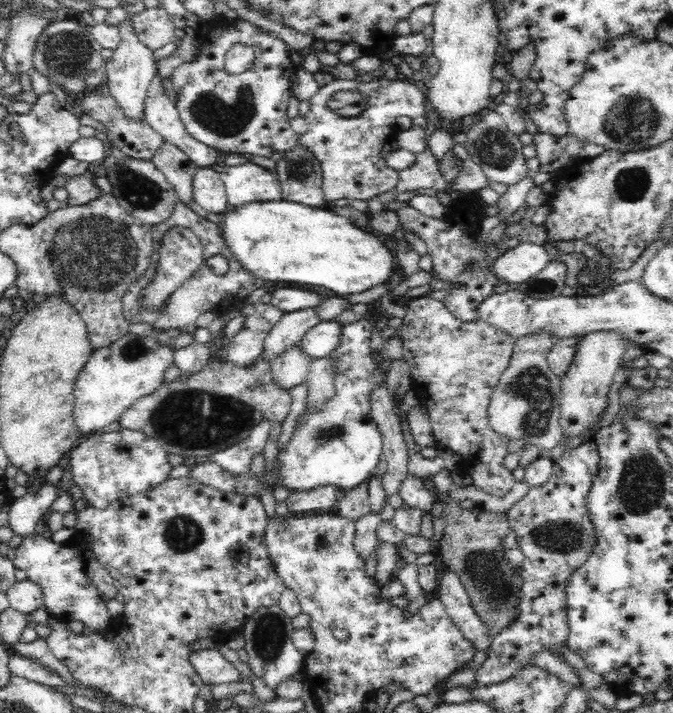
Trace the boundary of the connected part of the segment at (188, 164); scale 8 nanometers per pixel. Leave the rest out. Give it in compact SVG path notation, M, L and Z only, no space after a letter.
M165 141L151 161L164 173L168 182L174 187L179 200L189 206L194 200L192 178L197 169L190 157L177 146Z

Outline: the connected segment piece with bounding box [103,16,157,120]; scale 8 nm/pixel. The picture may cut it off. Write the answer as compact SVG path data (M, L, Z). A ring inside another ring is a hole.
M132 17L118 24L118 30L122 42L117 49L113 50L111 59L104 64L104 82L110 88L110 94L121 106L125 115L134 120L145 118L145 99L147 98L148 88L152 80L157 76L156 60L152 55L153 51L144 46L132 29Z

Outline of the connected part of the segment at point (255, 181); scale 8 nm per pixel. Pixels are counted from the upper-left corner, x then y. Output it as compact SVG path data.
M247 161L236 166L225 166L220 170L227 192L227 203L230 208L244 206L252 202L282 201L281 182L277 175L270 173L266 168Z

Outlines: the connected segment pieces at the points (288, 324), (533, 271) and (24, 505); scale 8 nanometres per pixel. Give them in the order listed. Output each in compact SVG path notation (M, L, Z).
M316 307L284 313L265 338L262 355L272 362L291 346L298 345L306 332L318 323Z
M521 242L502 253L494 262L494 272L501 282L515 286L536 276L550 262L544 245Z
M45 484L36 493L27 493L22 498L12 499L10 503L9 526L18 536L32 536L39 520L50 509L54 500L60 496L60 484Z

